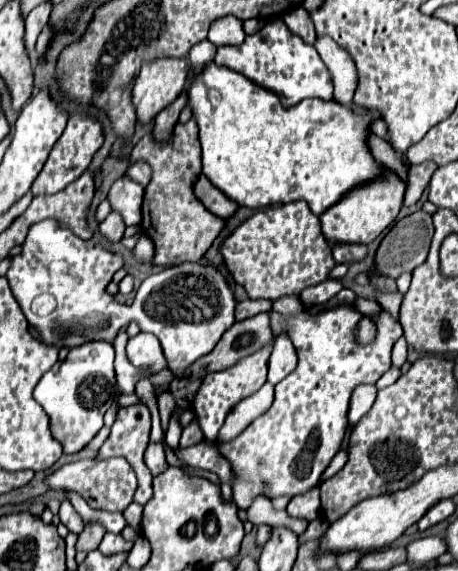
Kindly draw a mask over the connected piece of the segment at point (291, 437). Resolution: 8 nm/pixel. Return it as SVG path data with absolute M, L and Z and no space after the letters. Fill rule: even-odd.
M340 305L316 317L300 313L282 319L274 311L270 315L274 333L280 333L282 329L288 331L298 353L298 365L276 385L272 407L254 419L236 439L220 443L220 453L230 459L236 473L232 491L240 509L246 509L250 501L264 491L268 491L268 497L294 497L308 493L320 483L322 473L342 447L352 391L364 383L374 385L392 367L390 351L402 337L400 323L396 323L388 311L382 311L374 319L378 337L372 345L356 343L354 329L362 313L352 305Z

